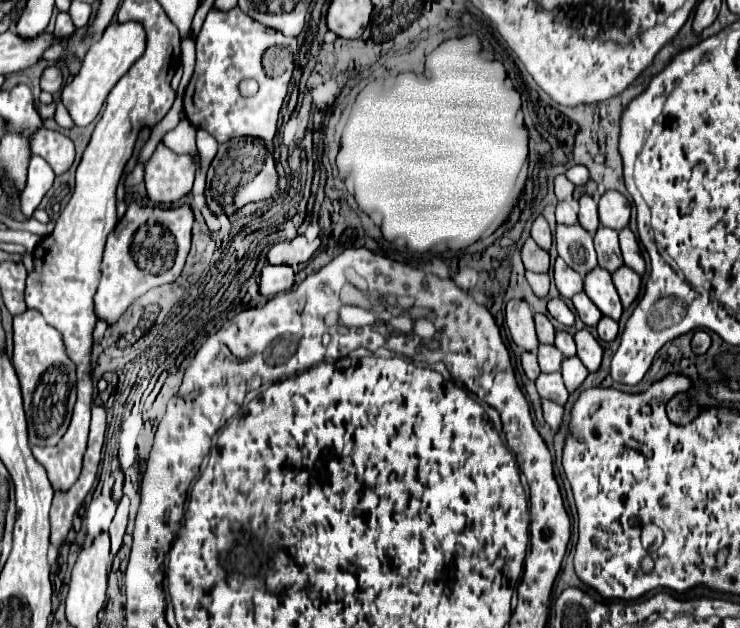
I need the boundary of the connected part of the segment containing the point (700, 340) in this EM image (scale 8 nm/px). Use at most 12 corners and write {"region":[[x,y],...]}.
{"region":[[697,330],[691,338],[695,354],[705,354],[711,338],[703,330]]}

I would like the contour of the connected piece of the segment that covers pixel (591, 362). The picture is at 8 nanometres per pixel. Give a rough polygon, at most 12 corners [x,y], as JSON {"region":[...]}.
{"region":[[579,330],[577,356],[595,372],[601,366],[601,344],[589,330]]}

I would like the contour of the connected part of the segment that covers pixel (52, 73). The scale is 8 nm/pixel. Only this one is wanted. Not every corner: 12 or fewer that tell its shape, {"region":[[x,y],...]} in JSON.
{"region":[[47,66],[39,88],[51,96],[61,92],[63,74],[59,66]]}

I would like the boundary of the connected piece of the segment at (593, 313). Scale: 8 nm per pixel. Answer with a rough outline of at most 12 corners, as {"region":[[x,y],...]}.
{"region":[[575,294],[573,306],[587,326],[595,326],[603,314],[587,298]]}

